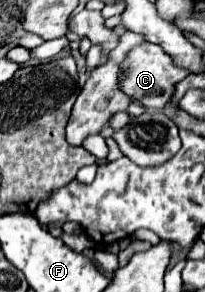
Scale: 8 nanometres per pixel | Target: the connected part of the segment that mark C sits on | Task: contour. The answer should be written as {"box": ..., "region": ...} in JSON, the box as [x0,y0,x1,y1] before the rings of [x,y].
{"box":[121,43,189,111],"region":[[[143,43],[139,47],[133,47],[127,57],[125,63],[121,63],[121,91],[131,97],[133,101],[139,101],[141,105],[145,105],[145,109],[153,109],[153,111],[161,111],[173,97],[173,89],[175,85],[187,75],[189,71],[175,67],[171,63],[171,59],[163,53],[163,49],[159,45],[153,43]]]}

